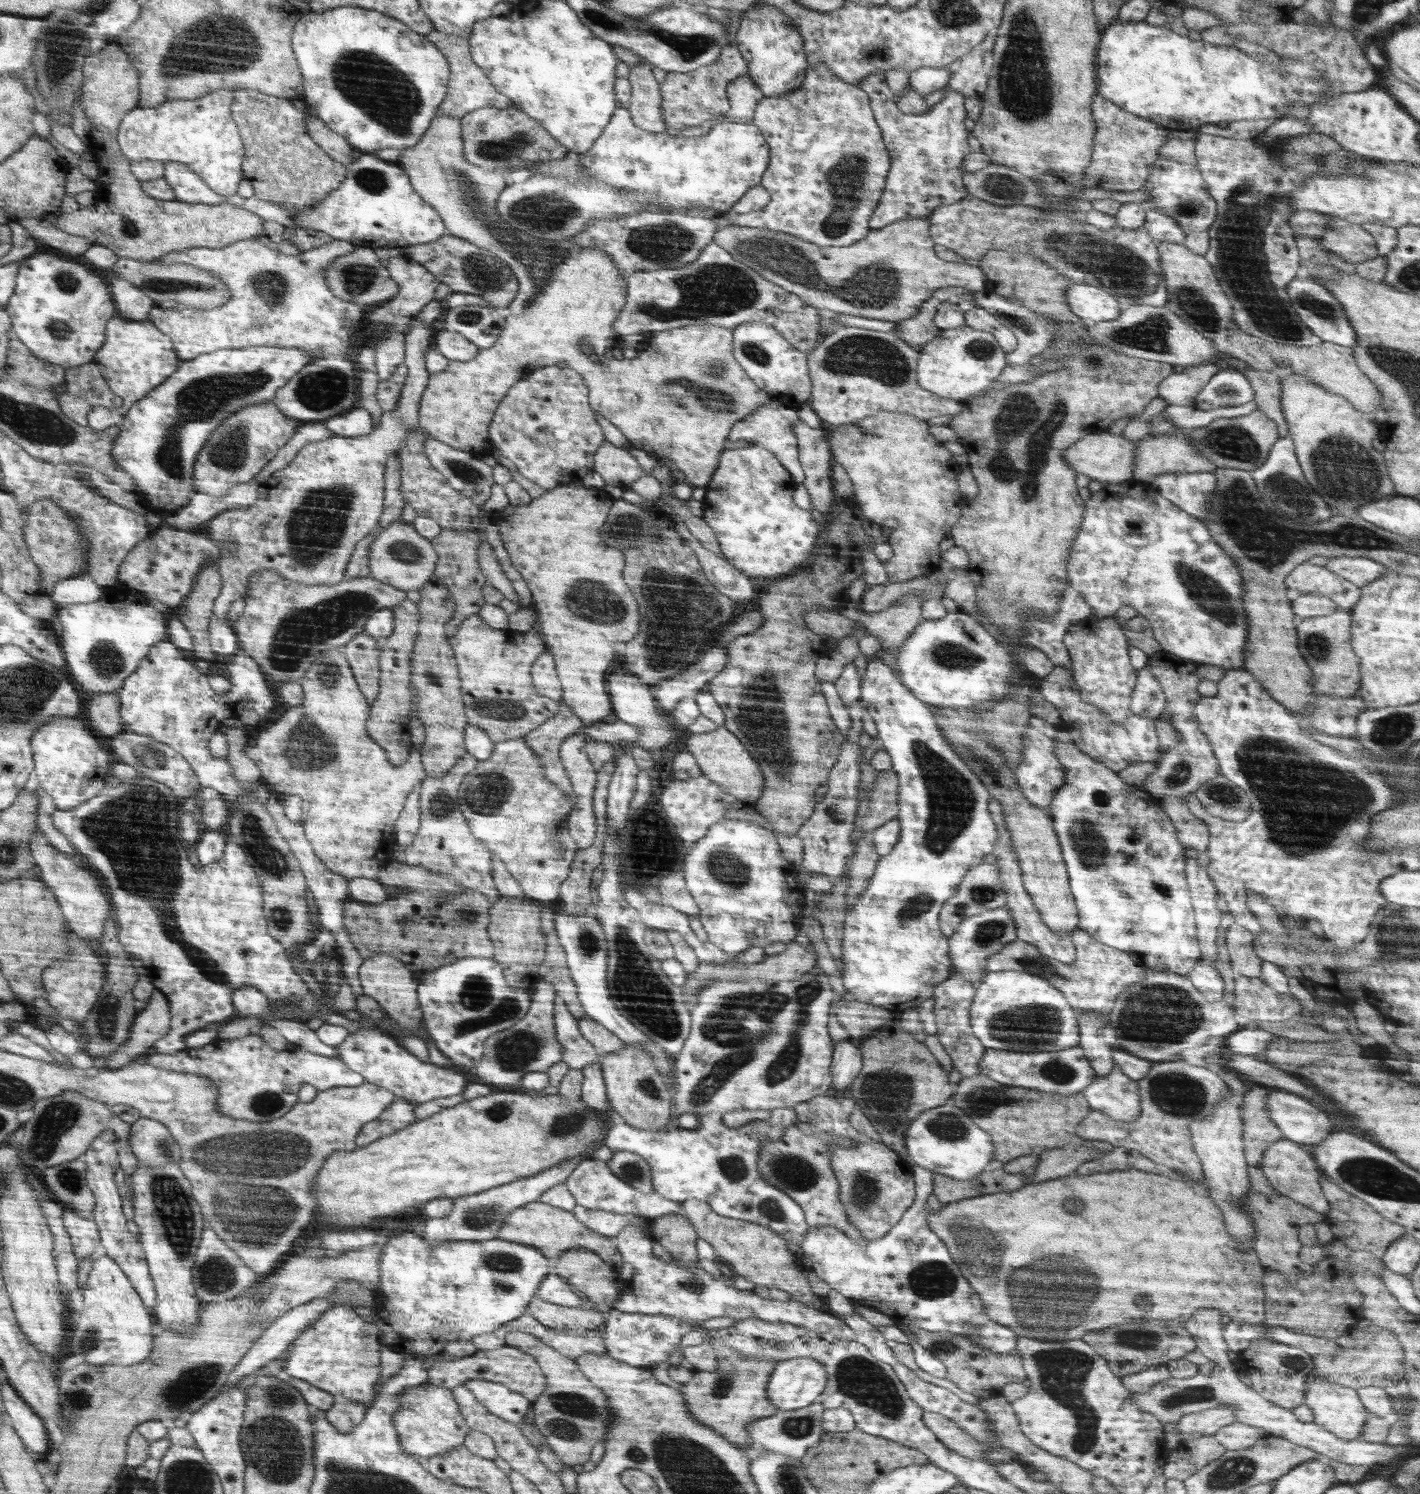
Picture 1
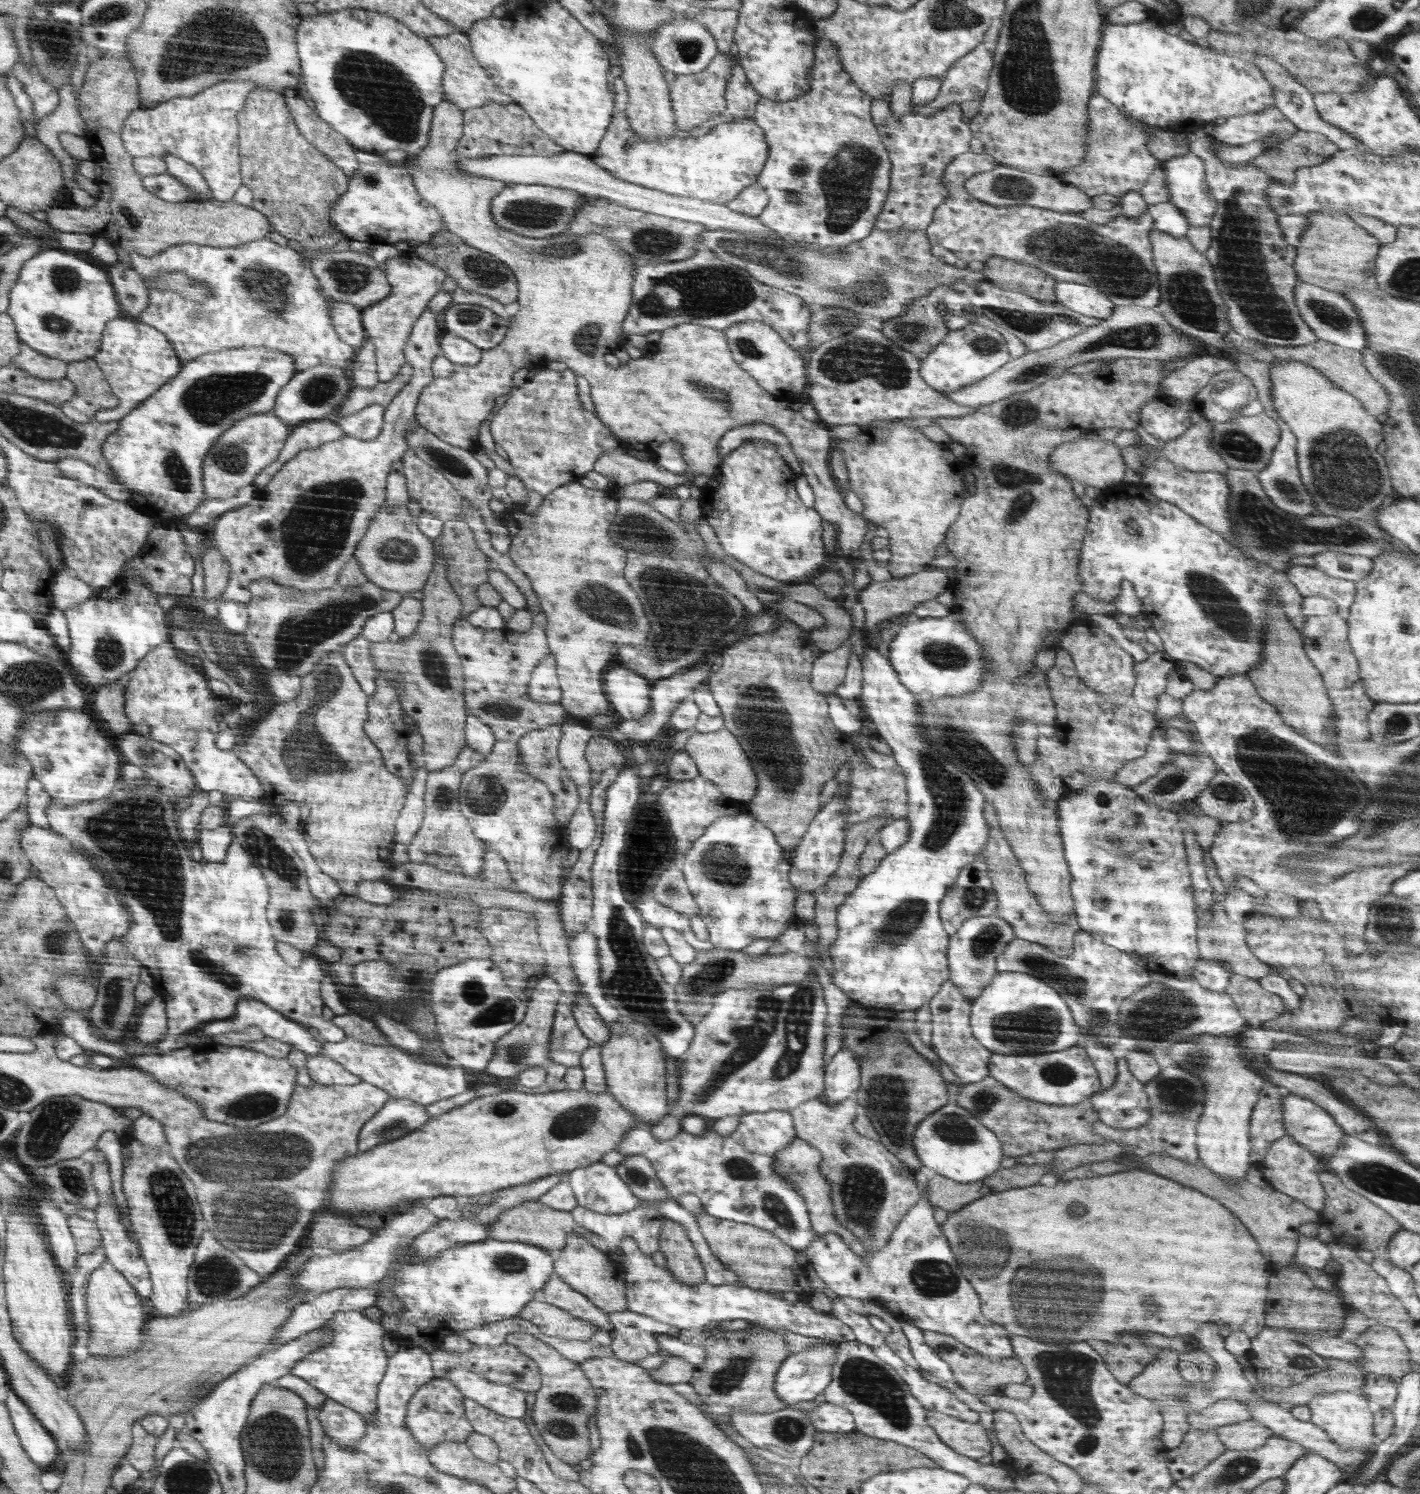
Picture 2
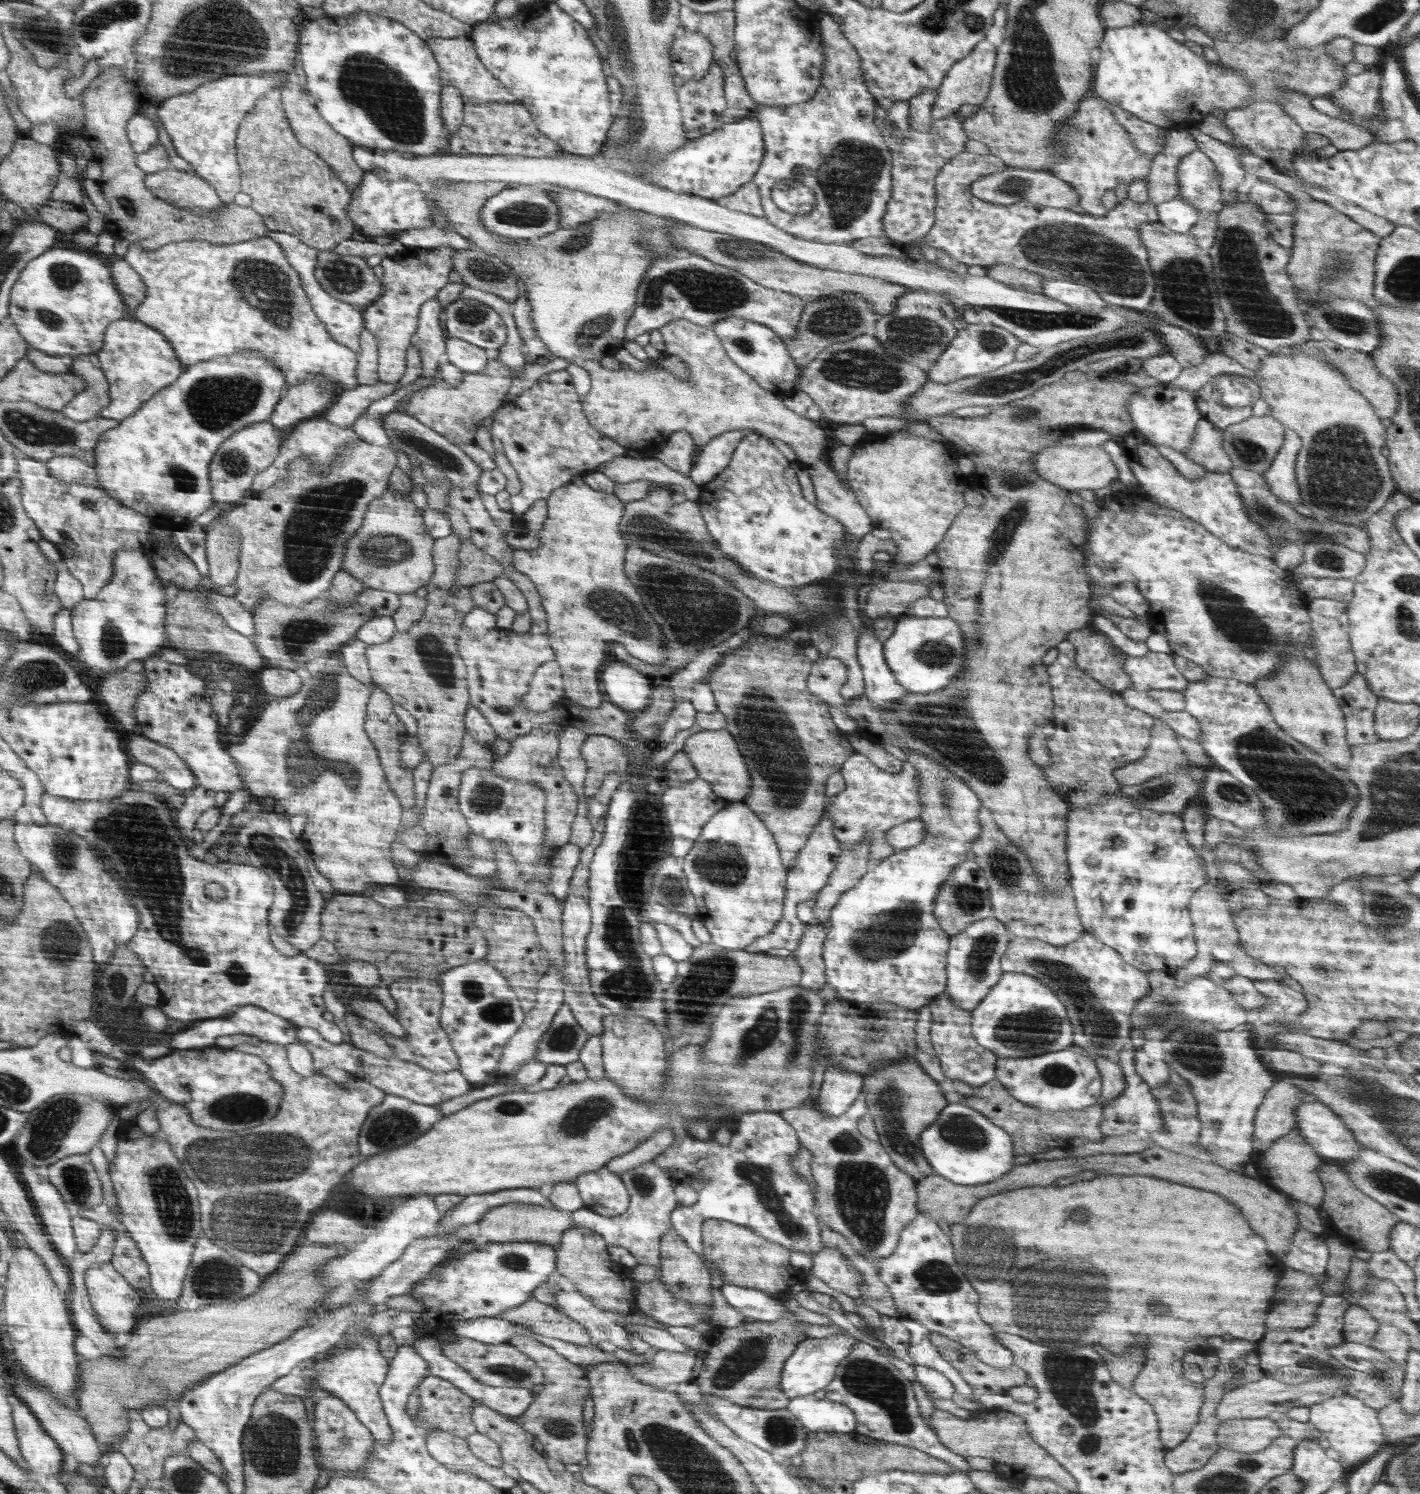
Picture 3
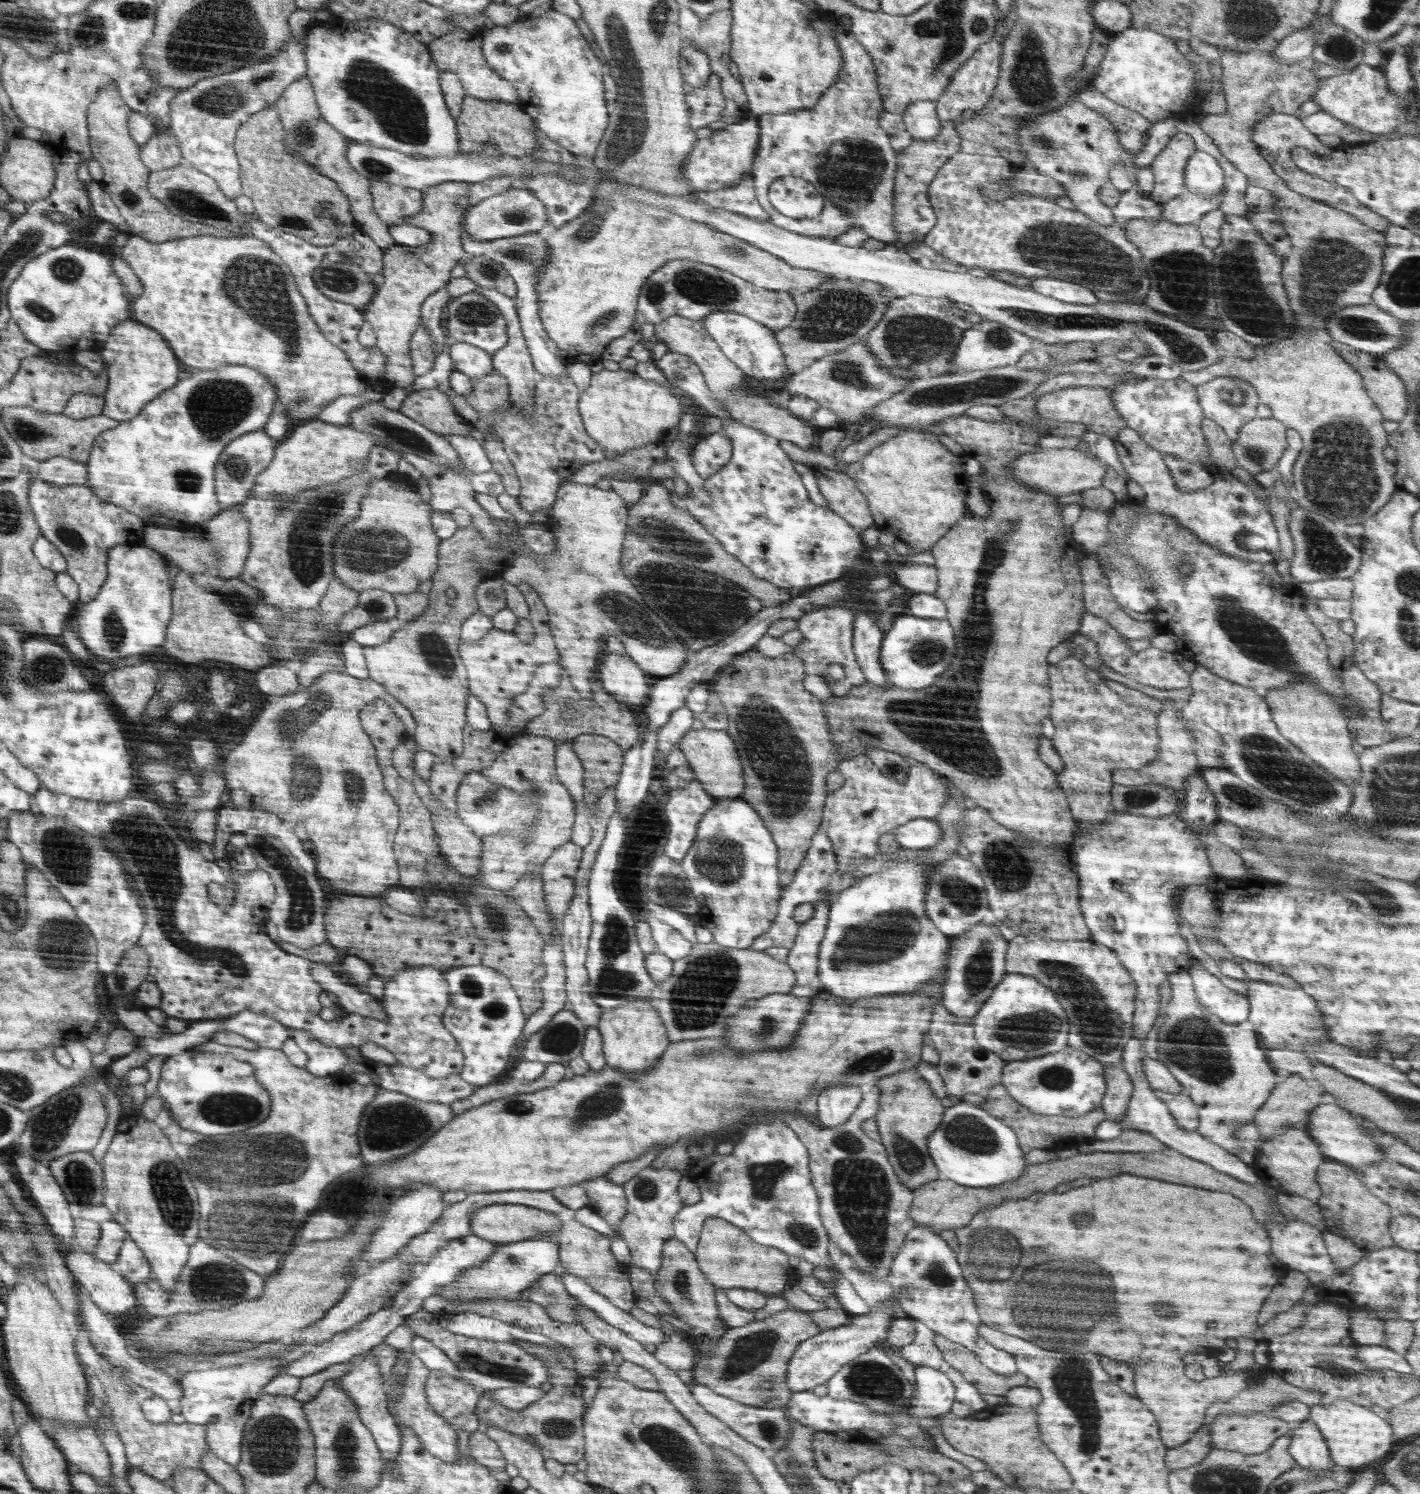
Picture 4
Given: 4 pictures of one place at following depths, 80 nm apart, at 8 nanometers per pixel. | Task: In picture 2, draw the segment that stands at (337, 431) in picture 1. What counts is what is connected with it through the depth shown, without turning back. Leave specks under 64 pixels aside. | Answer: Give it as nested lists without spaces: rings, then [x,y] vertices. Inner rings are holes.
[[[374,404],[365,407],[348,417],[333,421],[345,435],[357,437],[359,440],[372,441],[378,439],[384,425],[384,406]]]

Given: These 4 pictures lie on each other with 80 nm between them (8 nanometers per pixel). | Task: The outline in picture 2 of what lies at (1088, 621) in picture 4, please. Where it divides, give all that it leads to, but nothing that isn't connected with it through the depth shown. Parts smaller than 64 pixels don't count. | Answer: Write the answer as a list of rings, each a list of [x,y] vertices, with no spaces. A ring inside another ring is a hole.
[[[1164,651],[1150,653],[1142,662],[1135,662],[1133,671],[1136,686],[1132,703],[1154,714],[1157,710],[1157,696],[1166,691],[1168,675],[1175,668],[1173,658]]]

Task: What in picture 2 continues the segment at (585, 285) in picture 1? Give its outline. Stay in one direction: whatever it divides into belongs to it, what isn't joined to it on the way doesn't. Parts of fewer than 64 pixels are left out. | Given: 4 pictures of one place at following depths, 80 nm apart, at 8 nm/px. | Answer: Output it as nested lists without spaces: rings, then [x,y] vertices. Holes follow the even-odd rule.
[[[444,99],[433,115],[429,142],[422,152],[410,156],[406,164],[412,168],[413,183],[418,194],[440,212],[443,224],[456,238],[498,257],[509,265],[517,277],[520,289],[520,298],[517,301],[520,306],[518,313],[511,316],[504,340],[496,348],[485,350],[480,363],[476,366],[456,364],[457,369],[452,376],[435,376],[430,384],[422,389],[416,406],[418,425],[452,446],[471,453],[481,450],[478,436],[482,422],[488,419],[496,405],[496,398],[511,392],[514,372],[524,367],[538,370],[554,360],[565,361],[570,371],[579,372],[588,380],[598,420],[618,437],[618,442],[623,447],[647,451],[648,448],[652,449],[669,440],[678,442],[682,446],[682,455],[687,466],[685,472],[692,474],[695,479],[712,478],[717,472],[722,462],[718,456],[718,442],[726,432],[754,423],[778,428],[778,433],[786,435],[794,456],[800,463],[802,474],[814,493],[813,507],[824,520],[828,520],[837,528],[837,540],[842,554],[847,559],[859,559],[862,539],[872,525],[862,514],[852,511],[846,505],[844,494],[836,486],[829,464],[833,448],[830,430],[822,428],[818,423],[806,421],[798,411],[789,408],[788,401],[772,396],[753,376],[742,370],[732,358],[723,330],[693,324],[669,328],[661,331],[660,341],[656,343],[656,352],[650,352],[650,356],[643,355],[642,358],[632,359],[617,368],[607,365],[604,362],[604,354],[614,354],[614,344],[624,342],[626,338],[624,320],[629,307],[632,306],[634,275],[637,274],[637,266],[631,261],[630,254],[623,251],[607,235],[575,235],[566,230],[560,235],[548,238],[530,238],[502,228],[492,215],[493,200],[506,187],[506,183],[461,172],[456,145],[462,135],[463,112],[453,102]]]

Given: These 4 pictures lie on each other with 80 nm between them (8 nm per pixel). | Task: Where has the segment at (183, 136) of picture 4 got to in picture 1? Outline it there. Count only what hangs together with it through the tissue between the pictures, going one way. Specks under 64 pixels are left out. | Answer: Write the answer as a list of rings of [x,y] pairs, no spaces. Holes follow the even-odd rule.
[[[224,88],[218,92],[207,92],[194,100],[173,100],[155,107],[136,107],[127,112],[120,123],[117,141],[121,151],[131,162],[155,160],[164,164],[185,164],[196,171],[216,194],[234,194],[242,180],[240,164],[245,160],[245,145],[231,115],[231,106],[235,102],[233,91]]]

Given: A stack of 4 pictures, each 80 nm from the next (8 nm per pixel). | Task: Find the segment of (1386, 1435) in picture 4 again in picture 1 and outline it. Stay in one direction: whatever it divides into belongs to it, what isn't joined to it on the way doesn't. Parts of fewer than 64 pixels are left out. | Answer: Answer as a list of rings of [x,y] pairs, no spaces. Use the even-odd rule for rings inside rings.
[[[1316,1377],[1312,1381],[1307,1380],[1305,1388],[1307,1389],[1305,1406],[1312,1410],[1314,1424],[1343,1440],[1355,1440],[1360,1437],[1360,1431],[1362,1431],[1369,1414],[1366,1412],[1366,1408],[1362,1406],[1356,1390],[1328,1383],[1320,1377]]]

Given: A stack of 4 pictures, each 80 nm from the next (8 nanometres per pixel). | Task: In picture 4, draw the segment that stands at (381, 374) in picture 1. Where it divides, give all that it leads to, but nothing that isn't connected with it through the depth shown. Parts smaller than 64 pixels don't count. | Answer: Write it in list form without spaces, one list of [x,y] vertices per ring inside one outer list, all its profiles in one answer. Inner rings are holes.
[[[448,181],[423,190],[424,208],[420,214],[412,215],[408,222],[417,231],[427,230],[431,239],[423,245],[394,244],[383,252],[384,283],[378,287],[374,304],[367,305],[363,313],[376,333],[375,345],[385,356],[385,377],[396,387],[412,386],[418,377],[413,371],[410,345],[420,324],[422,302],[446,286],[452,268],[468,257],[461,235],[470,185],[464,181]]]

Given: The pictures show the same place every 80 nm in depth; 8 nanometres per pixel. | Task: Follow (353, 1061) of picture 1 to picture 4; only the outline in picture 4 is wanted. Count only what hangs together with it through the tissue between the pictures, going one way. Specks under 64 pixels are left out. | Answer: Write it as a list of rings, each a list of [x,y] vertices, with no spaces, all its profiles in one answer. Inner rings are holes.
[[[306,1031],[292,1032],[292,1039],[308,1055],[305,1069],[316,1076],[337,1074],[347,1064],[347,1058],[342,1049],[326,1046]],[[366,1059],[358,1064],[353,1064],[354,1072],[367,1072],[370,1073],[374,1085],[386,1090],[393,1090],[402,1092],[402,1094],[410,1095],[423,1101],[438,1101],[441,1103],[452,1104],[455,1100],[466,1098],[470,1096],[477,1087],[473,1084],[468,1084],[458,1074],[451,1074],[446,1078],[430,1078],[421,1070],[410,1068],[402,1064],[384,1064],[383,1062],[376,1062],[375,1060]]]

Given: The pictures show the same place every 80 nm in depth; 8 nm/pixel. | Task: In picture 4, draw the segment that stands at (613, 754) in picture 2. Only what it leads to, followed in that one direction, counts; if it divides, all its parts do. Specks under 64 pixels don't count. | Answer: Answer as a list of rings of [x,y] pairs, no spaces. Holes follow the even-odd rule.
[[[580,735],[573,739],[573,751],[584,767],[583,801],[592,812],[597,800],[621,778],[625,750],[606,736]]]

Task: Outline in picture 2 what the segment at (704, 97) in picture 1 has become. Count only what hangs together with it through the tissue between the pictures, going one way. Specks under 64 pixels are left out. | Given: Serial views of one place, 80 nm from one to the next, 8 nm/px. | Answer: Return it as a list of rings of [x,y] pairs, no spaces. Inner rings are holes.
[[[718,54],[705,71],[694,75],[676,75],[675,81],[669,87],[677,130],[689,131],[706,122],[716,121],[720,117],[727,105],[725,86],[736,64],[740,66],[740,60],[736,55]]]

